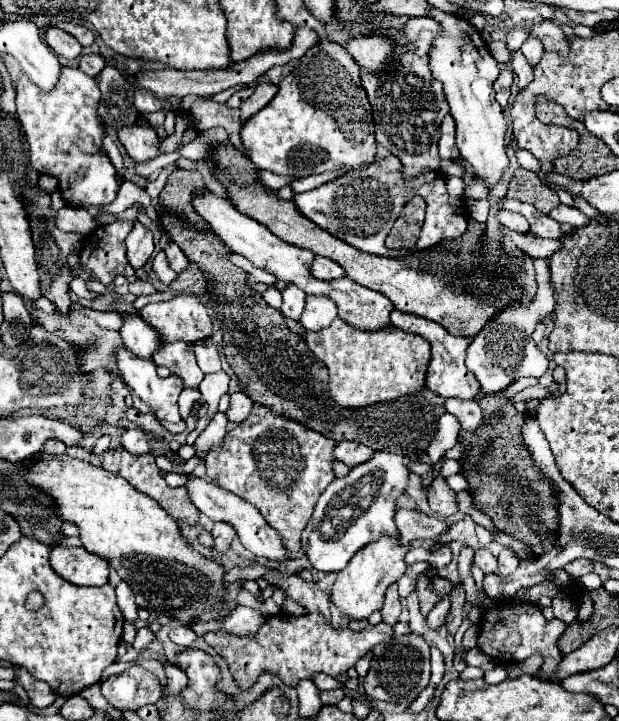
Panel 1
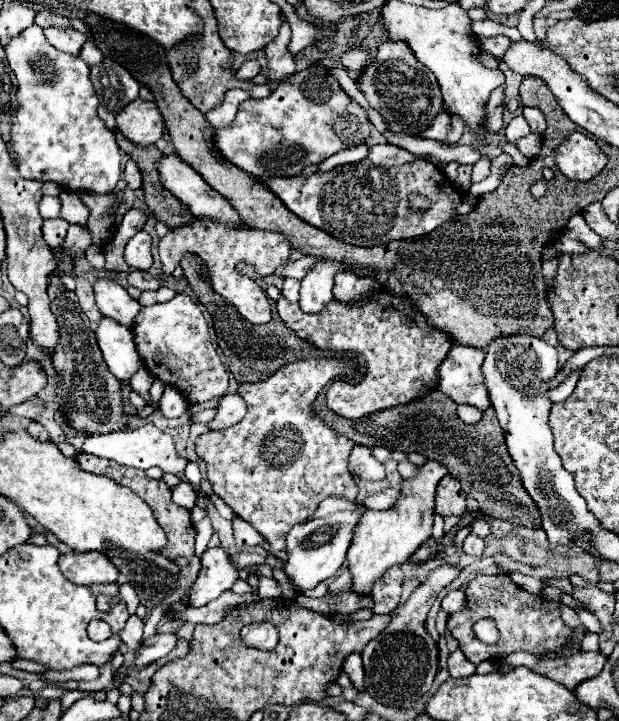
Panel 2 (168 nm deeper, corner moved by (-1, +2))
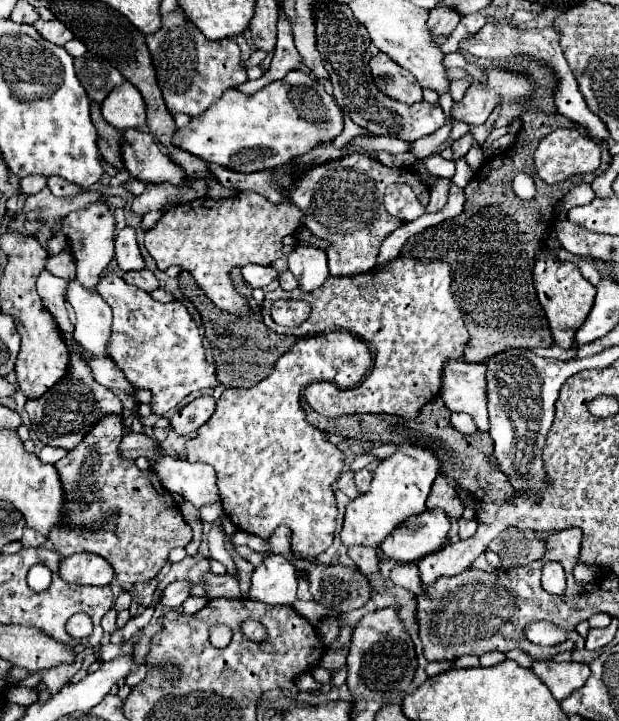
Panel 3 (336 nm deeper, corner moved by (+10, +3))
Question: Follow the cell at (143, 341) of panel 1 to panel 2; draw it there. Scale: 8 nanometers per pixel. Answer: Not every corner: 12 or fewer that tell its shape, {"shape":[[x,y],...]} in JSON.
{"shape":[[112,279],[94,285],[102,315],[132,329],[140,303]]}

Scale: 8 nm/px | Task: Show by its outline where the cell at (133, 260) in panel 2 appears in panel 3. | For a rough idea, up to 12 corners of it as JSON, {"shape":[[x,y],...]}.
{"shape":[[123,228],[115,240],[115,260],[123,272],[145,268],[135,230]]}

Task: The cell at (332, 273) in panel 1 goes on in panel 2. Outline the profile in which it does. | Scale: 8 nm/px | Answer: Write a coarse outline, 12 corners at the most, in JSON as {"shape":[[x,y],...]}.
{"shape":[[300,257],[288,263],[282,277],[294,277],[302,281],[320,257]]}

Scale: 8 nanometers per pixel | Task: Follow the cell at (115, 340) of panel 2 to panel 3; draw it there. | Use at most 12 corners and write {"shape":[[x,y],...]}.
{"shape":[[79,280],[65,288],[77,312],[75,338],[105,354],[111,330],[109,304]]}

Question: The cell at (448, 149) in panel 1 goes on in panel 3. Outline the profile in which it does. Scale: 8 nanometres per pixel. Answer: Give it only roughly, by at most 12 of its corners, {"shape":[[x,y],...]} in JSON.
{"shape":[[347,4],[315,6],[317,50],[341,112],[413,142],[447,122],[373,84],[371,38]]}

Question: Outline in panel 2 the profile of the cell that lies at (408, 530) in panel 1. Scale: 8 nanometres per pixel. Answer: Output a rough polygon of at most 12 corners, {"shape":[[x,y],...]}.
{"shape":[[384,489],[382,493],[364,499],[370,509],[392,509],[398,501],[396,489]]}

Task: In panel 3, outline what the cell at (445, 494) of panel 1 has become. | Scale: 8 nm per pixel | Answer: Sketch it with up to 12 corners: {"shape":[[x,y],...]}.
{"shape":[[437,476],[427,508],[461,518],[463,504],[445,476]]}

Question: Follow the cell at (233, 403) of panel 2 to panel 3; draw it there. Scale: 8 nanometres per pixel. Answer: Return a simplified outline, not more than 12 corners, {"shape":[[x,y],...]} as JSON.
{"shape":[[199,396],[169,416],[179,436],[193,436],[213,416],[215,398]]}

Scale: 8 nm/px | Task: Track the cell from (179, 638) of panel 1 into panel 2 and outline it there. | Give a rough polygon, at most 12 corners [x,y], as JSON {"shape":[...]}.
{"shape":[[176,633],[154,635],[136,651],[144,667],[166,657],[178,643]]}

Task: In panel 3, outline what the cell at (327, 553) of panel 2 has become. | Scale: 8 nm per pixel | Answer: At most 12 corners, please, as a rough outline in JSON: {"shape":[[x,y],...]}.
{"shape":[[267,556],[251,574],[247,598],[293,604],[297,570]]}

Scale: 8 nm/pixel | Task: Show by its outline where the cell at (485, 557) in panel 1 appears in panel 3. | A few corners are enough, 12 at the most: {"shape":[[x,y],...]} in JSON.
{"shape":[[459,520],[459,538],[471,538],[477,520]]}

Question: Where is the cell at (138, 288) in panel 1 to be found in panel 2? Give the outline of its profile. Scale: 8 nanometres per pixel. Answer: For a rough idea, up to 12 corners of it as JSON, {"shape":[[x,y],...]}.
{"shape":[[130,271],[128,285],[146,291],[158,289],[160,281],[146,271]]}

